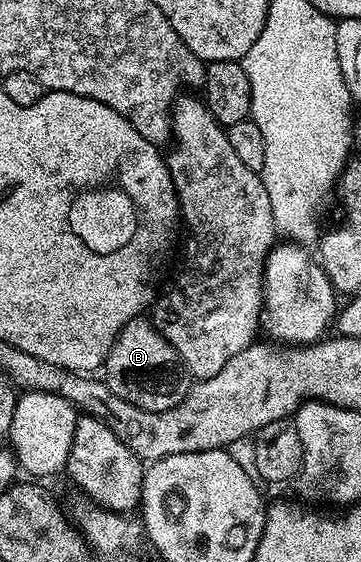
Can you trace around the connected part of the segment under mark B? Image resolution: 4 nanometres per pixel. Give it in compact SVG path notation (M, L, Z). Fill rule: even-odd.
M147 316L134 318L125 324L109 352L106 370L105 381L114 394L149 412L173 409L181 404L181 400L185 400L193 385L193 379L187 373L187 366L179 358L178 352Z

